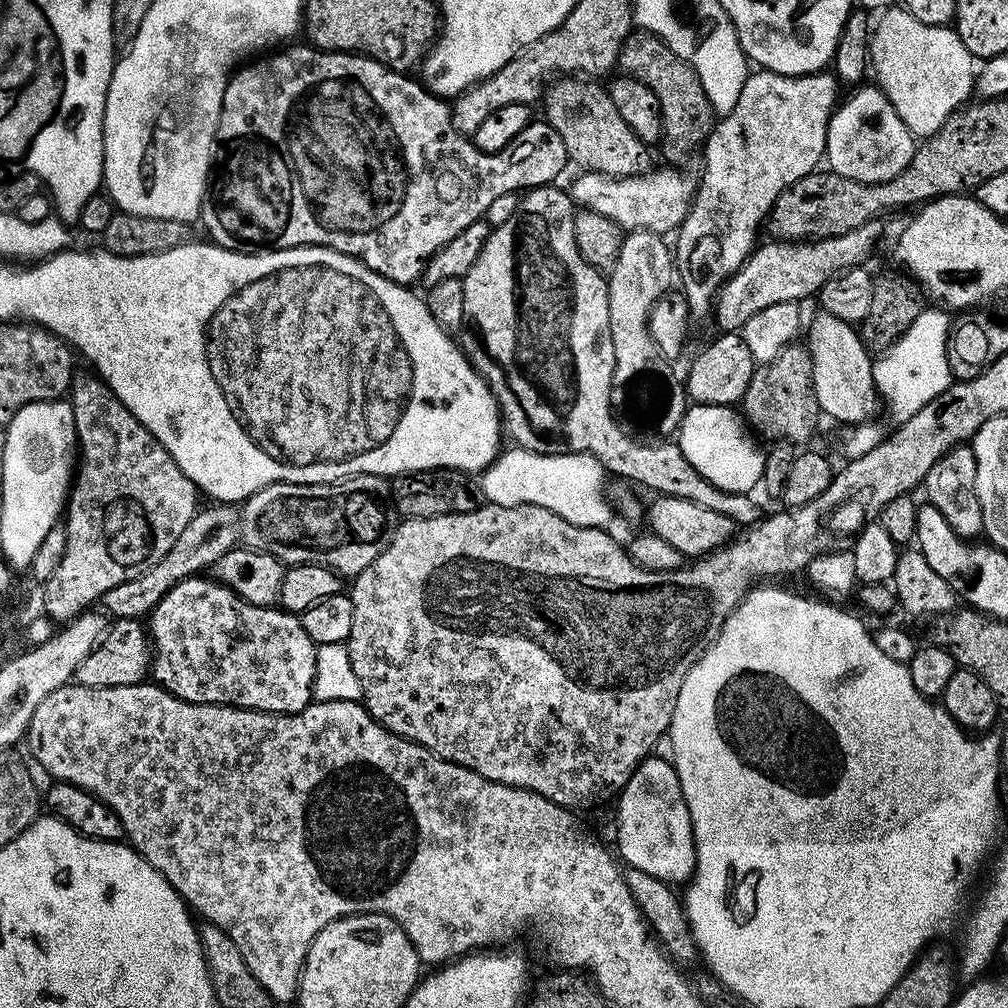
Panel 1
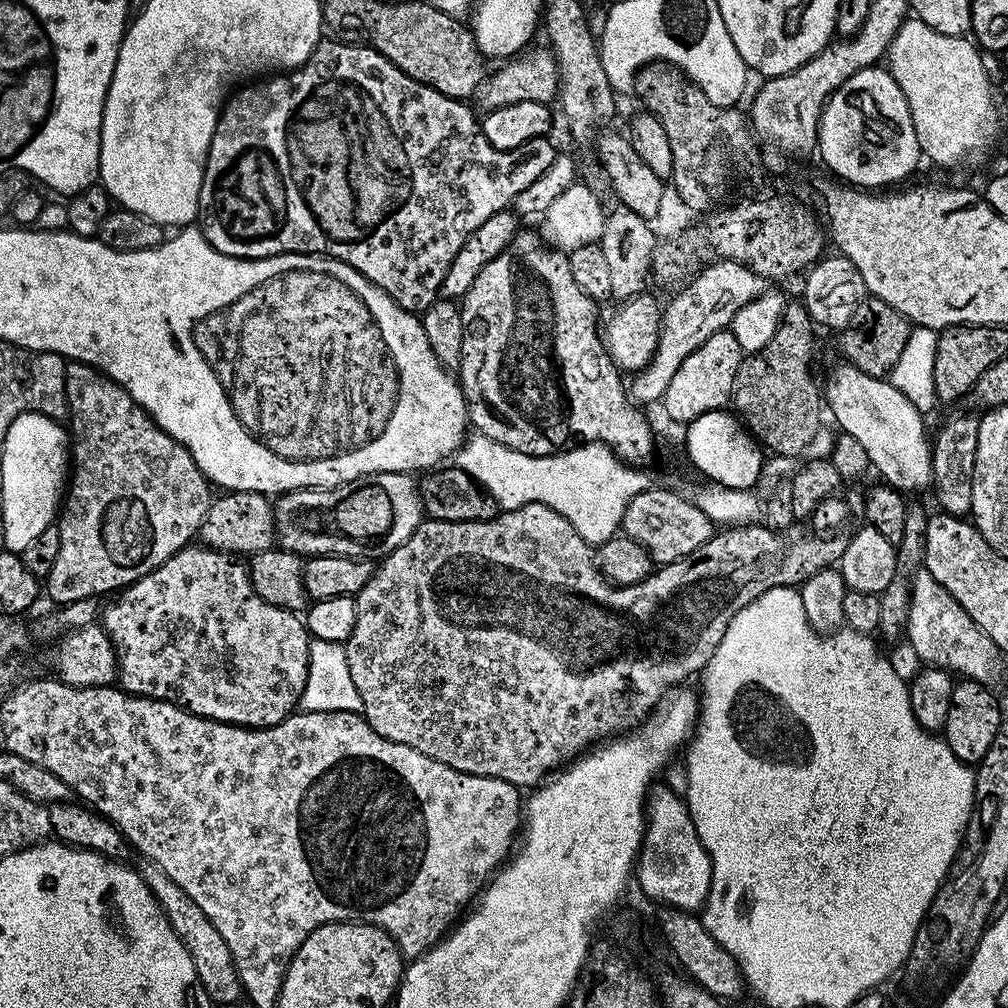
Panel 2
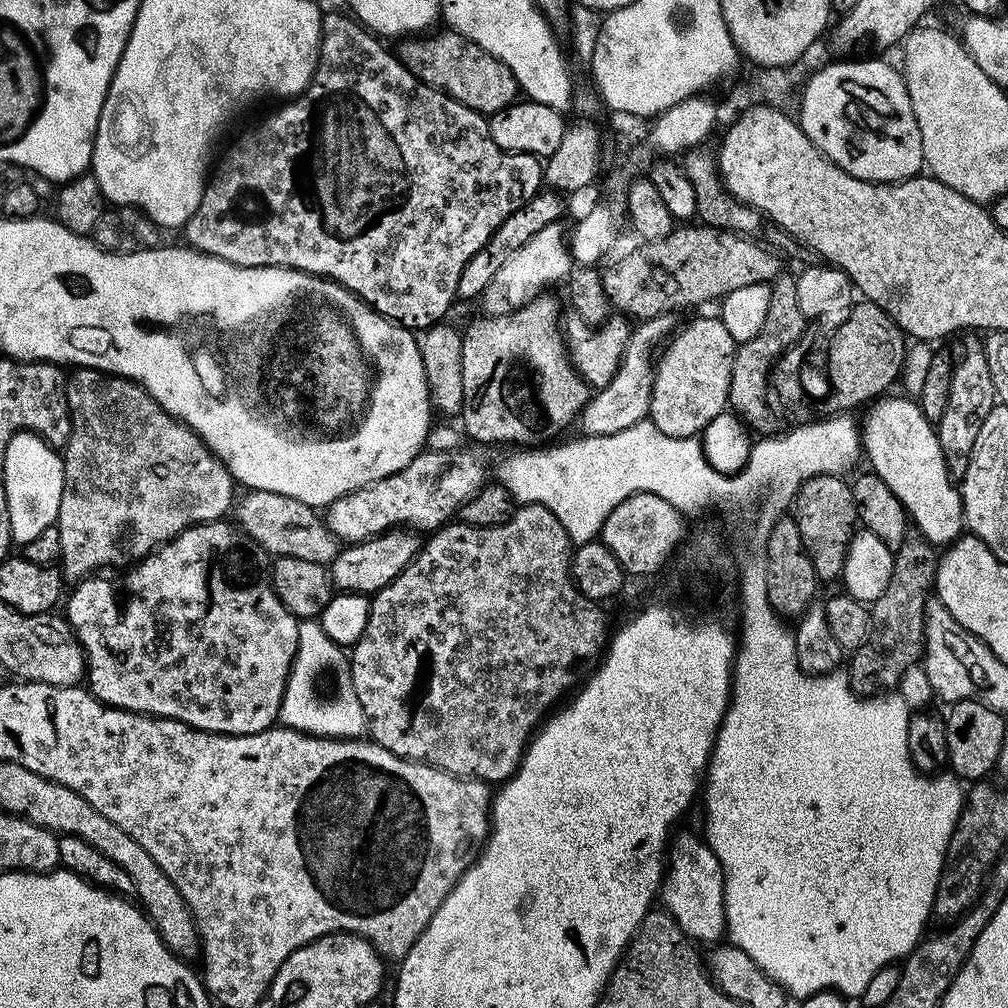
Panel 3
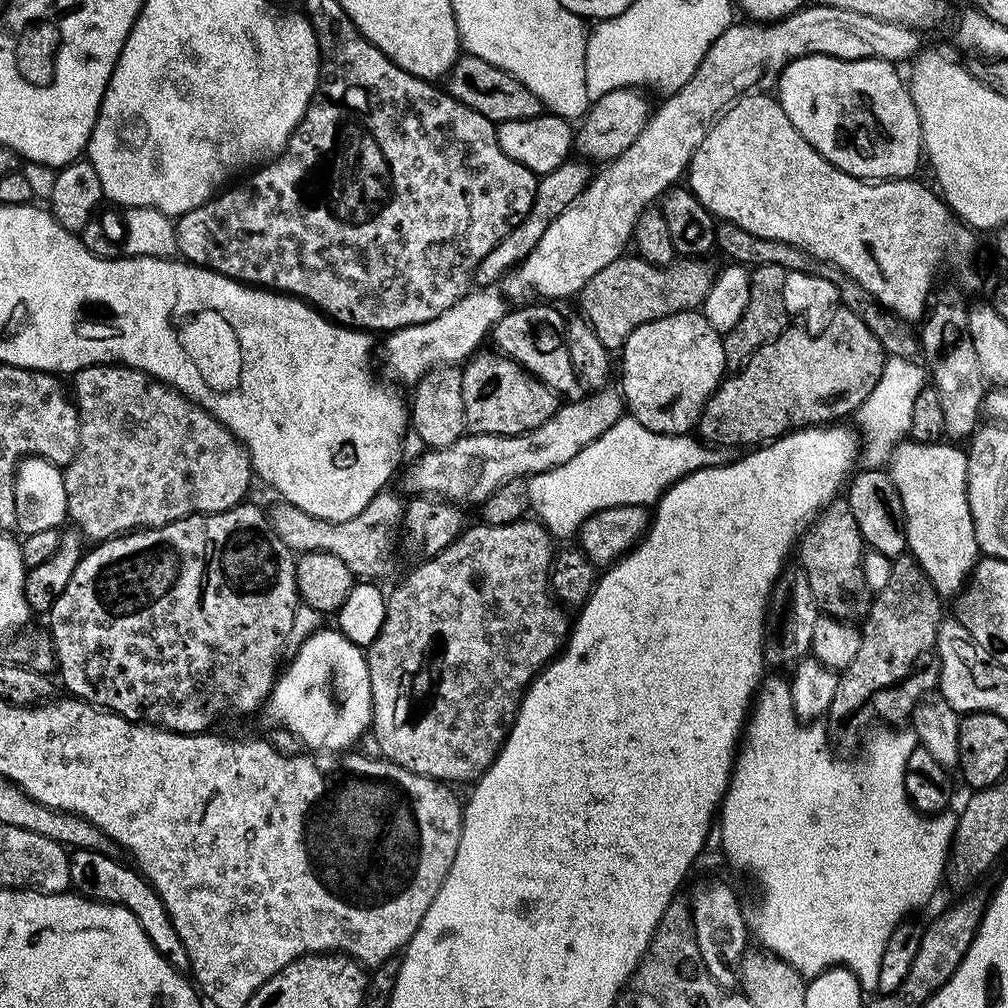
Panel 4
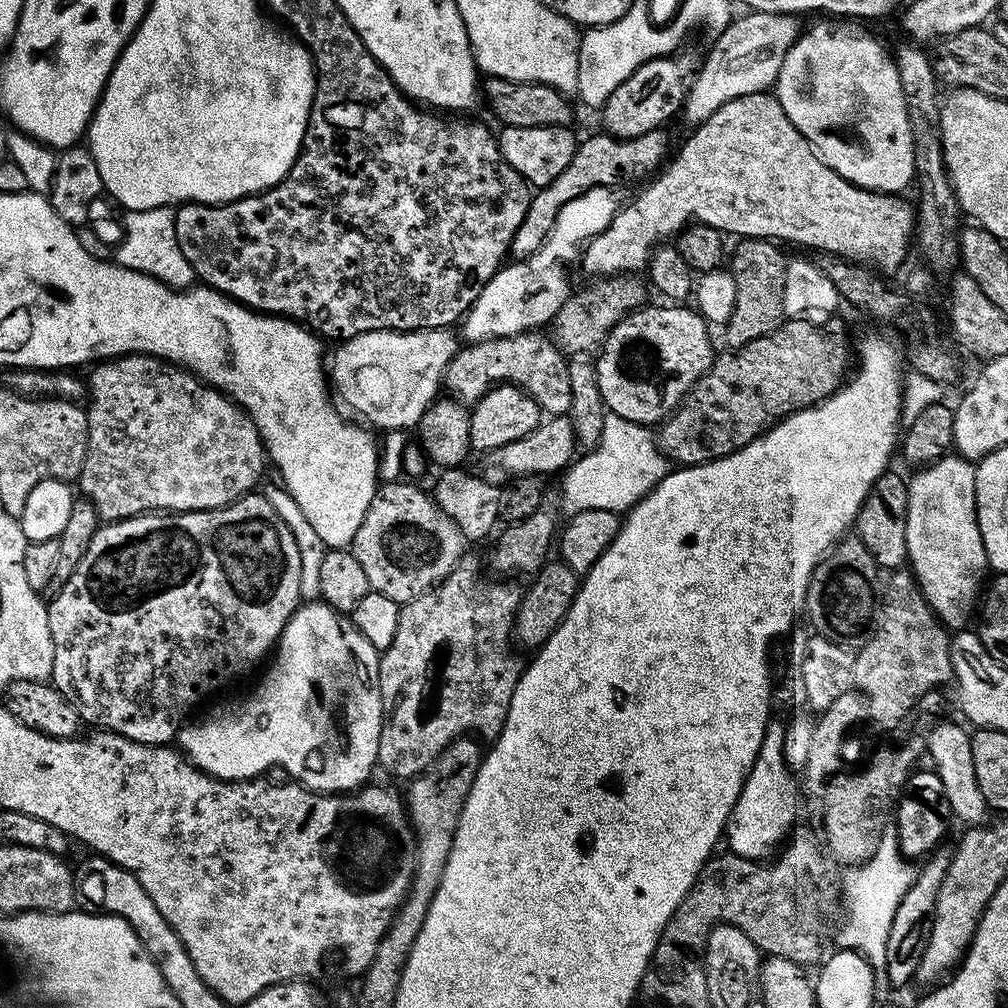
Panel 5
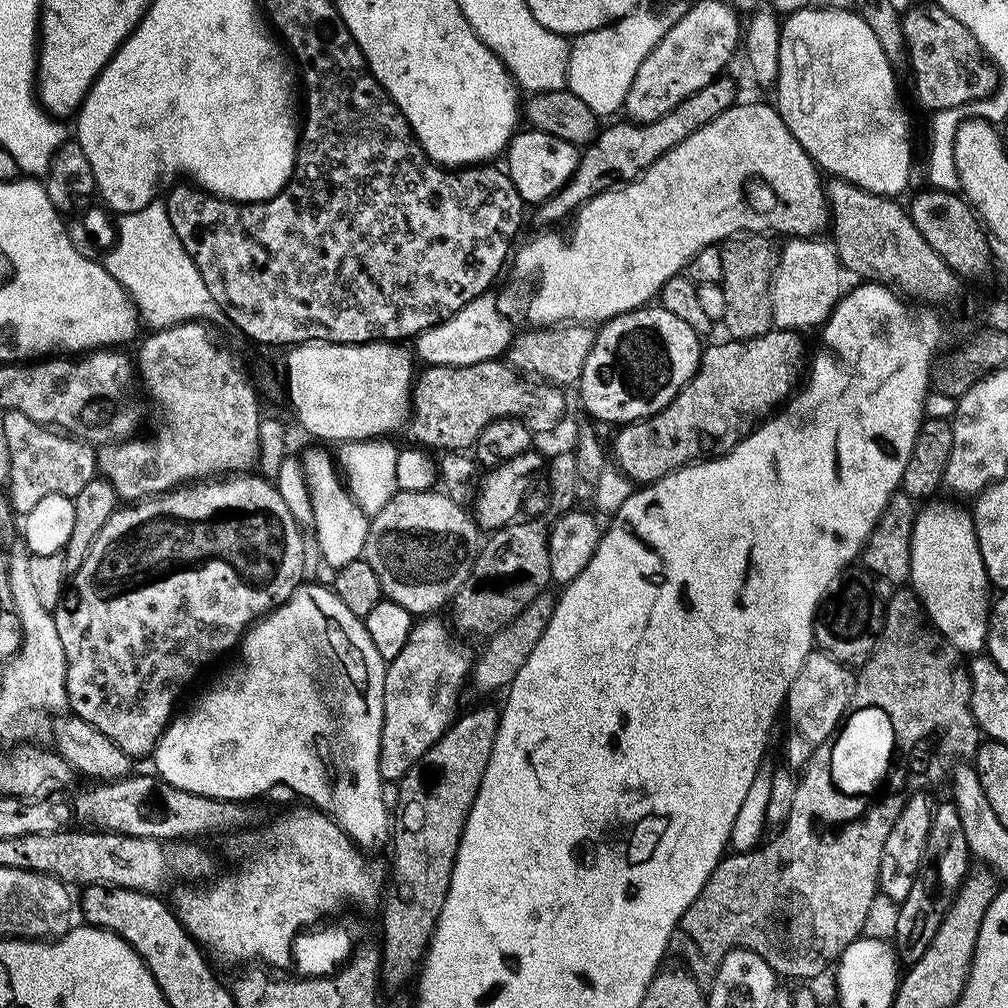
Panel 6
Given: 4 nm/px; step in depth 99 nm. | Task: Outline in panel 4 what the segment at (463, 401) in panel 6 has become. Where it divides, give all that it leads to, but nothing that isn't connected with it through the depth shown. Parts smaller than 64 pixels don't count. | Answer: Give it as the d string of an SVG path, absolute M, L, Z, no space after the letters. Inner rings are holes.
M536 302L540 304L528 304L525 308L516 308L505 311L501 320L495 324L490 333L490 344L501 356L508 356L514 362L518 362L527 369L532 376L537 376L547 388L559 394L565 401L578 400L582 395L582 385L572 371L572 362L568 353L568 341L566 339L566 316L560 313L559 307L548 302Z

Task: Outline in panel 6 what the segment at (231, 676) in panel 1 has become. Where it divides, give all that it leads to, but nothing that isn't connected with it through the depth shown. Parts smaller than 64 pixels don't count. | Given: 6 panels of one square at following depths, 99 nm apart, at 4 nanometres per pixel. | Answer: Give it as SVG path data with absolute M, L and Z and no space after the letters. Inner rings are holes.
M232 474L227 478L209 478L203 482L193 482L171 492L161 492L158 496L129 503L117 507L114 515L108 519L106 526L94 538L94 546L90 546L90 554L82 562L82 566L70 580L70 594L65 595L55 610L58 638L62 642L62 651L66 654L66 694L71 715L90 722L118 750L122 750L129 758L136 756L151 757L156 751L156 744L168 729L169 720L177 711L176 699L184 692L184 687L203 670L207 664L215 662L219 656L235 649L244 639L245 632L262 616L281 608L294 590L299 588L305 579L303 570L303 546L306 539L301 525L296 523L294 515L286 506L285 499L279 494L275 483L259 474Z

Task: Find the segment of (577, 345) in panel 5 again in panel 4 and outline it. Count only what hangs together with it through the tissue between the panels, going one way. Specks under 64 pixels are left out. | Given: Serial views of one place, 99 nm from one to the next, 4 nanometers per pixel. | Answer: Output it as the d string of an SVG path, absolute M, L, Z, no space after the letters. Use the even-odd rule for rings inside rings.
M636 254L619 256L586 282L578 294L579 311L598 334L602 346L609 350L623 349L625 338L638 326L679 312L691 312L703 305L718 273L708 262L704 258L680 258L661 266L641 260Z

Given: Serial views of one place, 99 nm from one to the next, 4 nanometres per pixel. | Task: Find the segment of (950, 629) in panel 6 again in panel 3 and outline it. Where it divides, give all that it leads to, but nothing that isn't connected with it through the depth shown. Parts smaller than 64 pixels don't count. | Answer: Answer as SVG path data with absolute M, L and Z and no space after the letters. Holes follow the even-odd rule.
M877 399L867 409L864 424L862 420L863 455L872 463L869 464L871 471L894 490L915 531L922 533L933 546L951 545L966 528L964 504L960 500L959 487L942 458L942 446L936 437L933 421L924 417L915 399L888 399Z

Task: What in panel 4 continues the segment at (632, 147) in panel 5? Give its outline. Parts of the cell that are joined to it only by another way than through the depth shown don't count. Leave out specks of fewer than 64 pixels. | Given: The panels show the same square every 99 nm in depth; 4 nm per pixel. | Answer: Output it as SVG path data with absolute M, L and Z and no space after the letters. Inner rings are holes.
M569 158L560 168L555 168L553 172L545 172L537 179L536 197L532 203L532 209L526 213L522 222L518 222L518 226L509 230L506 238L502 238L502 242L498 242L498 246L494 246L494 250L490 250L490 254L486 254L486 258L482 258L475 279L475 283L480 288L499 285L501 283L499 280L508 271L509 275L513 269L523 264L525 258L534 250L534 246L538 246L538 242L542 242L542 234L546 234L550 222L554 222L554 218L558 218L558 214L565 212L583 194L584 187L588 185L588 181L594 175L593 169L590 170L587 167L591 168L583 159Z

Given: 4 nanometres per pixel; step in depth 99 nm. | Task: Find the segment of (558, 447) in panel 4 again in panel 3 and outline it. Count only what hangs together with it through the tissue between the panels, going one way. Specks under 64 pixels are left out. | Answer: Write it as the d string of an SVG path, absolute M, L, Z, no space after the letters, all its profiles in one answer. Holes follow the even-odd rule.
M667 312L649 320L641 320L631 329L628 342L624 345L624 357L614 378L610 378L608 385L599 389L580 412L578 428L581 428L579 431L583 435L618 434L618 430L630 430L630 426L646 419L652 397L654 357L661 345L673 335L674 329L677 327L676 319L677 317L673 313ZM460 451L419 452L402 470L338 498L326 509L328 528L337 540L349 545L381 536L389 528L407 526L428 534L449 523L450 518L459 513L460 507L477 496L486 484L483 458L476 452Z

